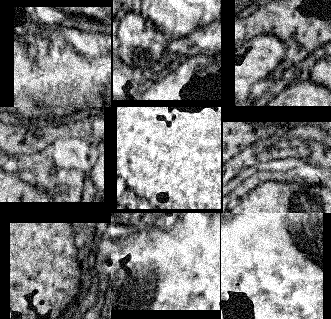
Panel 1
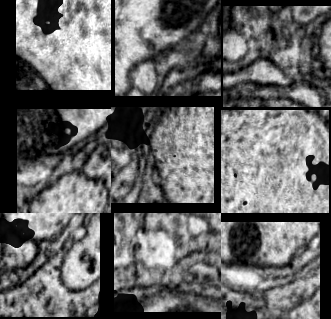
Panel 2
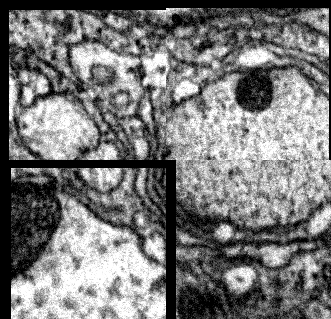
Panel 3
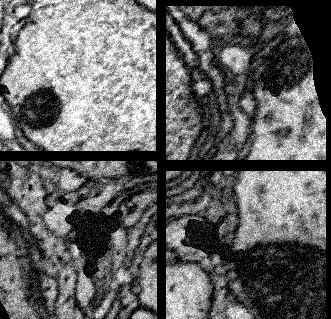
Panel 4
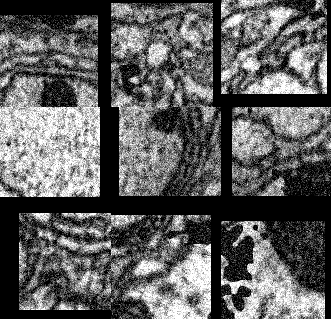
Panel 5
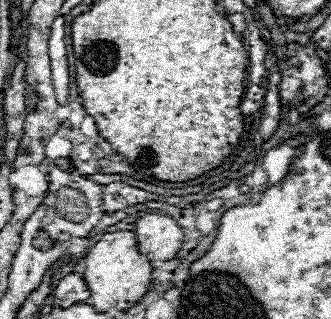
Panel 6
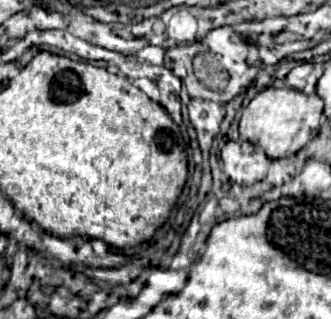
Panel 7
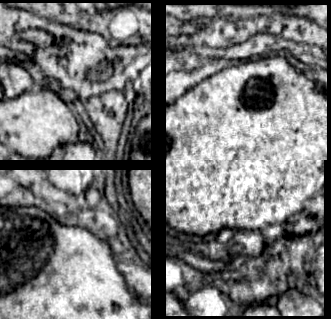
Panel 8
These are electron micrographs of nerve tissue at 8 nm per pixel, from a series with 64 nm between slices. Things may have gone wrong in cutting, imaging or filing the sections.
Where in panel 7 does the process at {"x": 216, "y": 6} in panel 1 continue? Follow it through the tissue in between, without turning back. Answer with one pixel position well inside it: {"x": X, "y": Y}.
{"x": 282, "y": 120}

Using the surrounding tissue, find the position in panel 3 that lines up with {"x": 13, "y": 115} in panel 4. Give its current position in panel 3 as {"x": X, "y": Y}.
{"x": 261, "y": 67}

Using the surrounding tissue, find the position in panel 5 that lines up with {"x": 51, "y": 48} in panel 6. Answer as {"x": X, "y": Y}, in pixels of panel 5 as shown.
{"x": 47, "y": 52}

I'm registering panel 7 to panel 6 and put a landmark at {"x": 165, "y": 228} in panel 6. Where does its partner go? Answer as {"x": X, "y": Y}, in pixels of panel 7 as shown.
{"x": 234, "y": 167}

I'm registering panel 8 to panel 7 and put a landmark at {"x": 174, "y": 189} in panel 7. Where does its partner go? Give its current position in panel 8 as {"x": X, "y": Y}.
{"x": 140, "y": 197}

